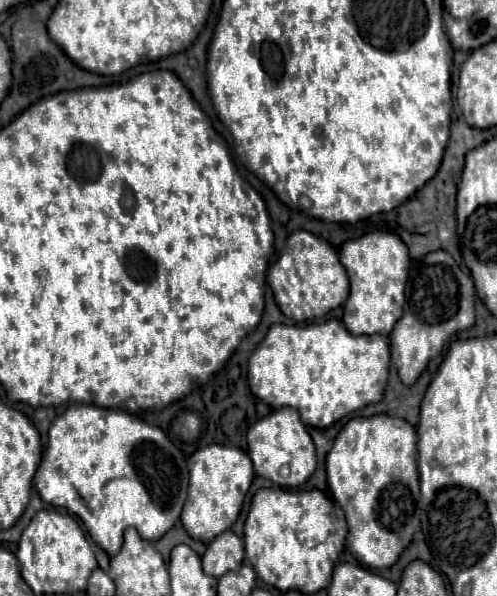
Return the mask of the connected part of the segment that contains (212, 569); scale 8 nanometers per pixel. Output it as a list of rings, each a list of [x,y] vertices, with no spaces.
[[[228,529],[208,543],[206,553],[202,555],[202,565],[208,575],[222,577],[228,571],[240,569],[242,559],[244,559],[244,543],[234,531]]]

